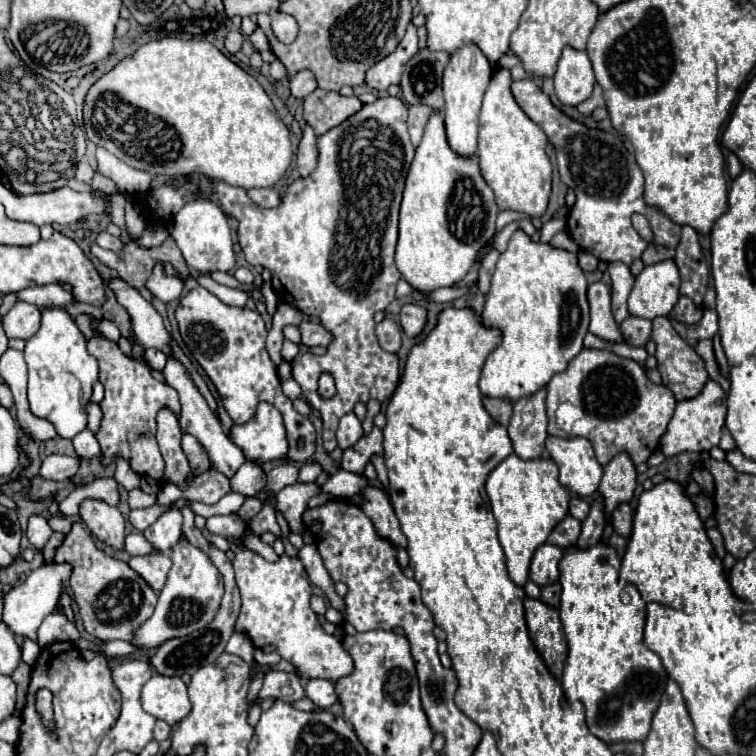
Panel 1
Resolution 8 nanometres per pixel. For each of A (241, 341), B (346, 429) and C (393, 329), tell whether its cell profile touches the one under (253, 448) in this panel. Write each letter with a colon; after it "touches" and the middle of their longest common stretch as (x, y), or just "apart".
A: touches (282, 422)
B: apart
C: apart

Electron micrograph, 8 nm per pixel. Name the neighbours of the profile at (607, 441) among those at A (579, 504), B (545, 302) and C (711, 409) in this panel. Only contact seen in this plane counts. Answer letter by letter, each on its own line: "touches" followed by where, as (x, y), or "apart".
A: apart
B: touches (565, 368)
C: touches (668, 425)

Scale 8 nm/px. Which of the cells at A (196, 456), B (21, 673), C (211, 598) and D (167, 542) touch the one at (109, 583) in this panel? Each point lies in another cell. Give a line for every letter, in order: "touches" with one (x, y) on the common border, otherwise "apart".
A: apart
B: apart
C: touches (147, 618)
D: apart

